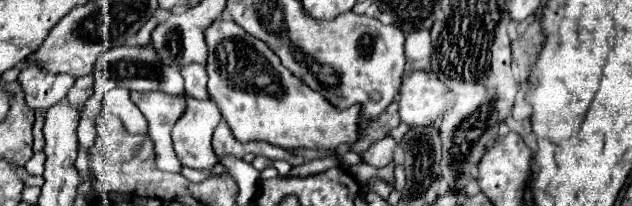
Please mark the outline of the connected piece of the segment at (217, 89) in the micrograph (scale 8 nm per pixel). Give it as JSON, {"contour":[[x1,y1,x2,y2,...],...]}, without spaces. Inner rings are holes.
{"contour":[[214,20,206,30,204,38,208,44,208,94,220,108,222,116,226,118,232,134,238,142,252,142,252,140,264,140,274,146,282,148,338,148,342,144,350,144,358,140,360,130,360,110,358,106,352,106,344,112,330,106,320,92,310,90,300,78,292,76,288,68,280,64,276,54,258,38,244,32,238,24,232,20]]}

